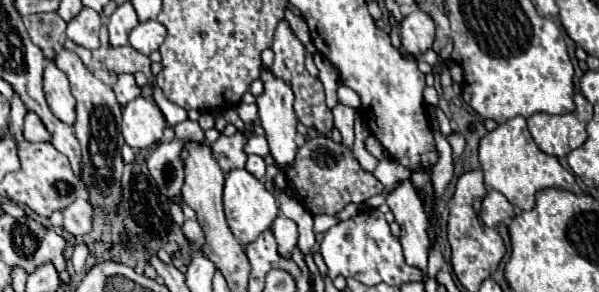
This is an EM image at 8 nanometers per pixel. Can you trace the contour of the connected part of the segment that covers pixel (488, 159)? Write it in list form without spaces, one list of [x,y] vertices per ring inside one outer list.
[[[516,115],[504,123],[500,123],[494,131],[486,133],[480,139],[478,147],[478,161],[484,171],[484,183],[496,191],[500,191],[516,209],[526,211],[534,207],[534,195],[540,189],[546,187],[558,187],[558,189],[572,189],[574,175],[566,171],[556,157],[546,155],[538,149],[534,143],[526,119],[522,115]]]

